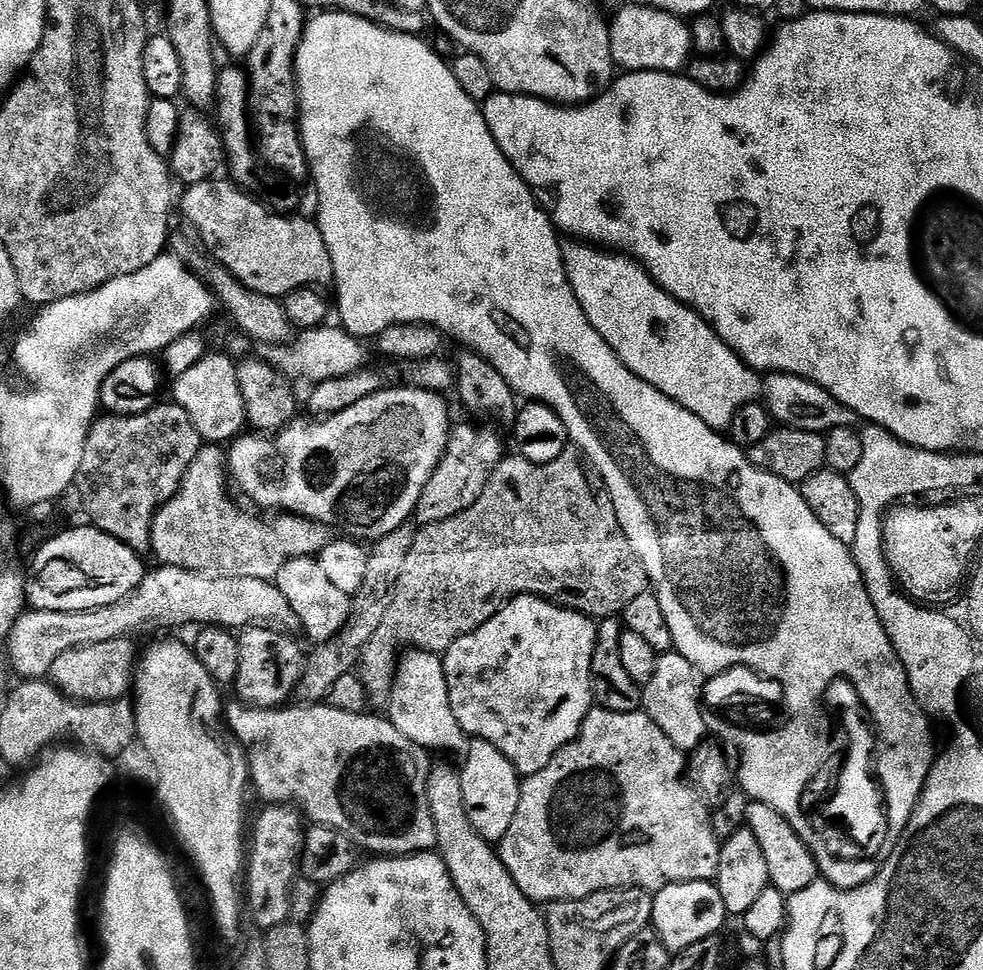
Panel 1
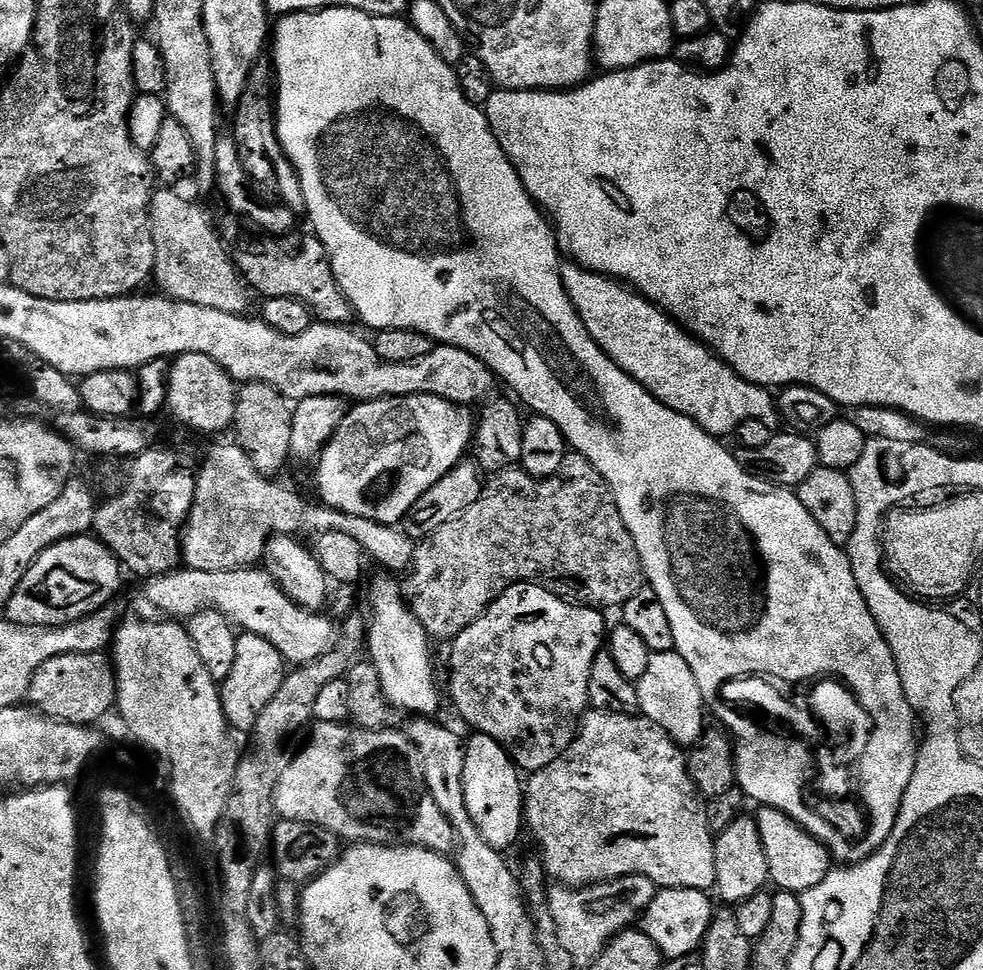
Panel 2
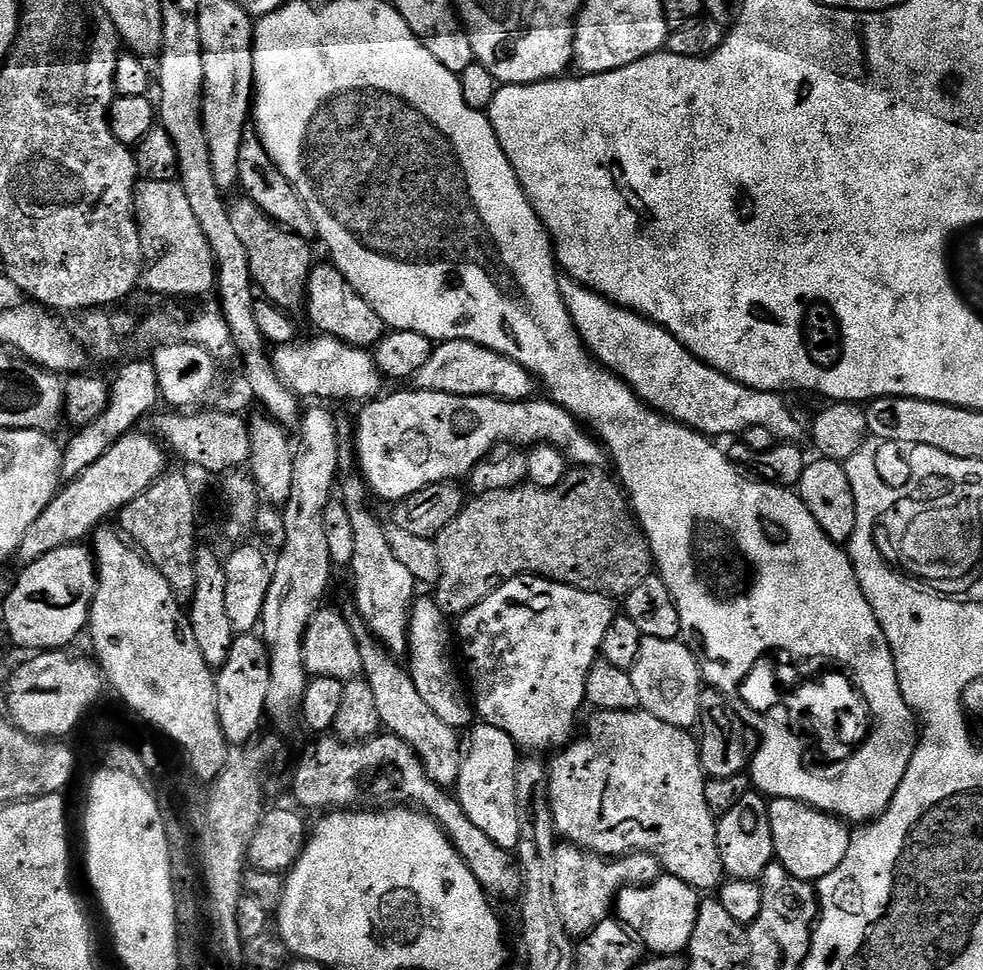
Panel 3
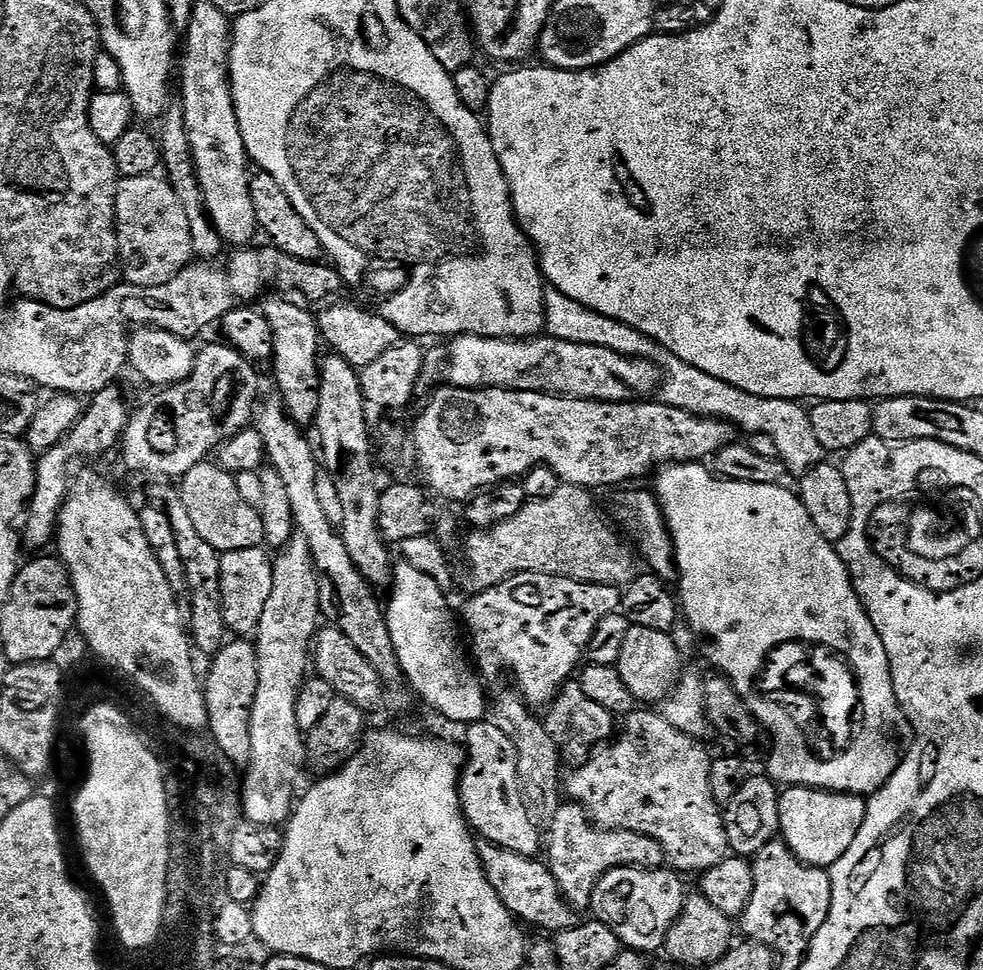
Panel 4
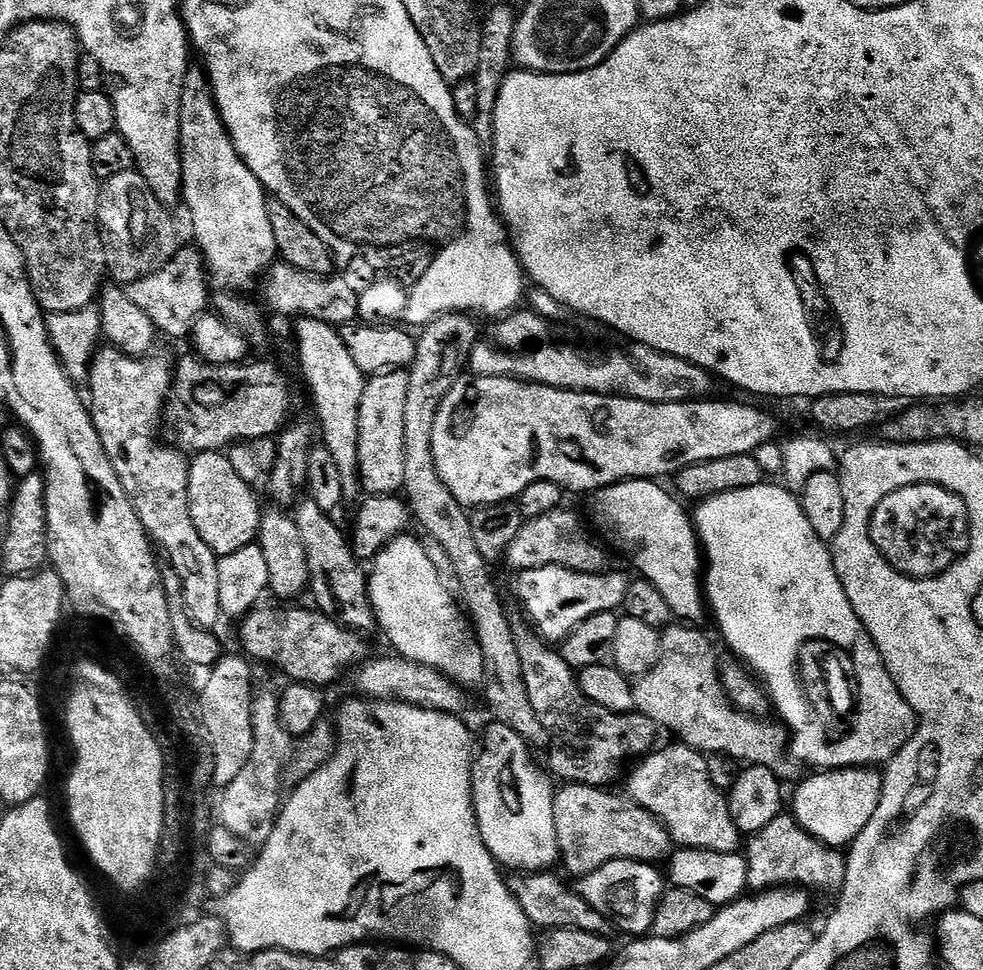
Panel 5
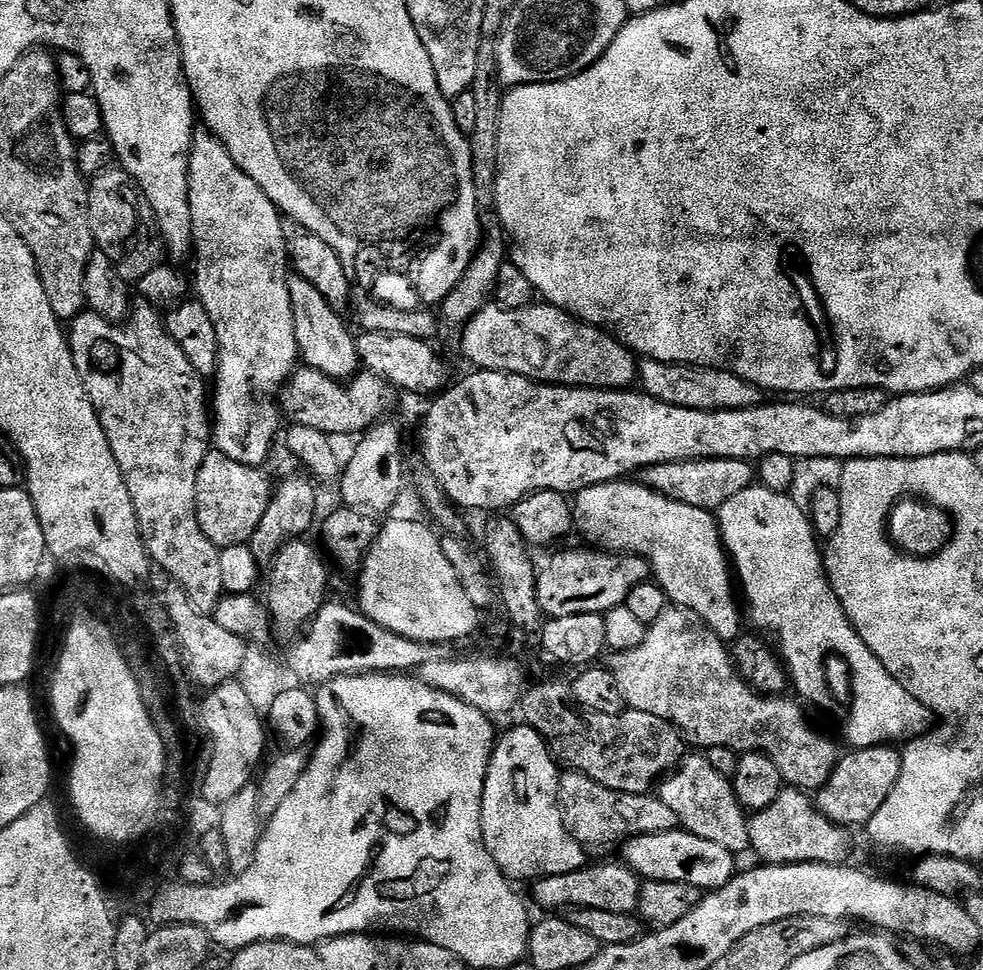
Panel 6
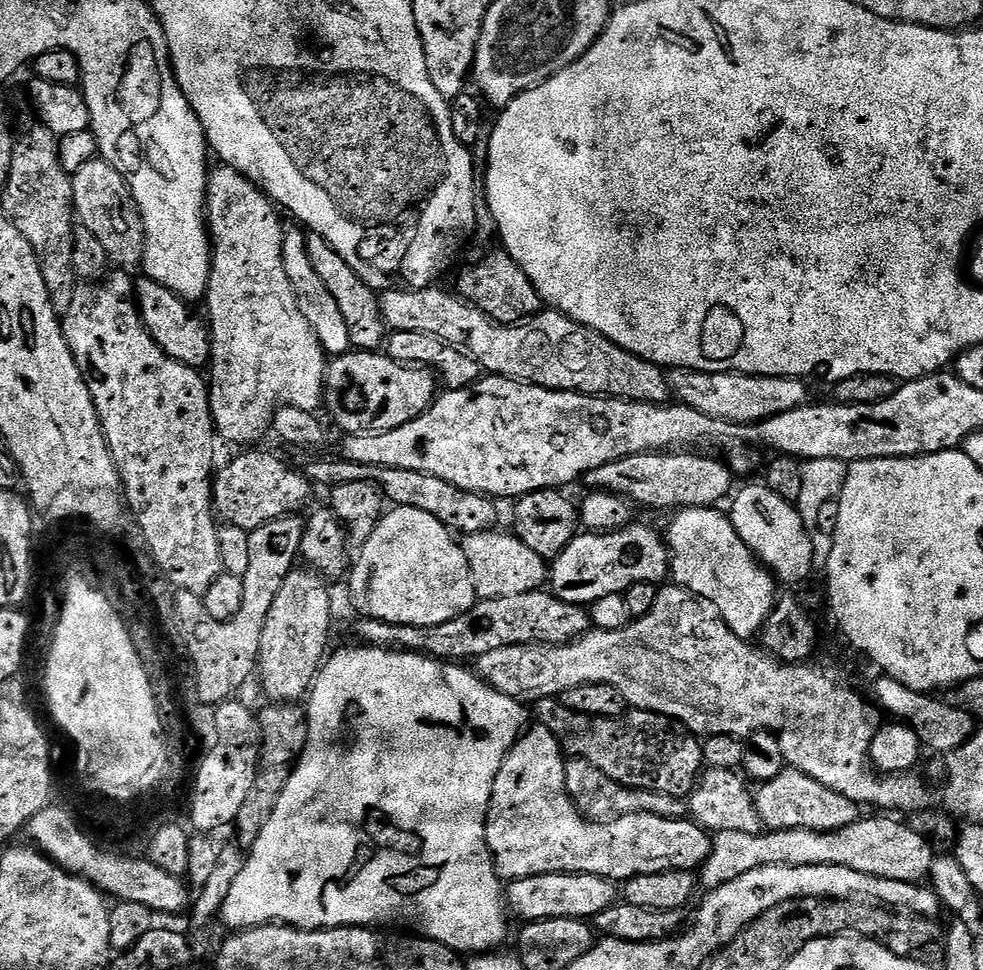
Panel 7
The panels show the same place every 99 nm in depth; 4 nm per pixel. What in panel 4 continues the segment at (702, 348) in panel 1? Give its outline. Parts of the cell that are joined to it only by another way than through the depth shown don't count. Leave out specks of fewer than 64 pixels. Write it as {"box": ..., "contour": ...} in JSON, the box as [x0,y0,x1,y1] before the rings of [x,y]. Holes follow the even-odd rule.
{"box":[544,286,825,477],"contour":[[[551,286],[544,289],[544,325],[547,335],[559,340],[578,342],[586,346],[606,346],[606,350],[614,350],[623,356],[638,356],[642,360],[652,360],[659,364],[666,373],[666,379],[661,383],[658,393],[659,403],[686,410],[695,416],[726,420],[739,431],[741,428],[745,434],[770,435],[778,446],[779,460],[788,467],[793,477],[804,476],[810,470],[814,470],[814,466],[825,463],[824,447],[814,434],[814,426],[810,426],[809,409],[803,403],[778,398],[758,398],[754,394],[746,394],[746,390],[738,390],[730,386],[730,382],[722,382],[682,362],[665,348],[656,345],[653,340],[646,338],[646,334],[614,318],[606,318],[606,314],[598,314],[582,306],[582,302],[574,302],[574,298],[566,298],[566,294]]]}

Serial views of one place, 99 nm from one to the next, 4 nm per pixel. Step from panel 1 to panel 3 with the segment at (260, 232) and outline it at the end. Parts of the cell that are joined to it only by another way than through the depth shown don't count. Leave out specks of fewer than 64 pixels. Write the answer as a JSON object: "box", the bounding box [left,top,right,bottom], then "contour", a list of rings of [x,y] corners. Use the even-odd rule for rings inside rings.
{"box":[306,262,386,349],"contour":[[[331,262],[317,263],[308,275],[306,293],[306,313],[308,320],[317,329],[317,333],[332,336],[355,348],[375,349],[380,339],[386,334],[386,326],[376,311],[354,290],[352,281],[344,279],[344,273],[337,270]]]}

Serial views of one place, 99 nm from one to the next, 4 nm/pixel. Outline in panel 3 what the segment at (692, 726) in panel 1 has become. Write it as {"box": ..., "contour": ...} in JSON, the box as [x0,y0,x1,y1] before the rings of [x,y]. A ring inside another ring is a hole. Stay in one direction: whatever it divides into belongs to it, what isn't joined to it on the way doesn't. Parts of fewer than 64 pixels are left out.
{"box":[630,636,702,730],"contour":[[[646,636],[630,671],[643,711],[654,714],[654,718],[662,718],[662,722],[670,722],[675,728],[692,730],[697,727],[702,691],[700,663],[683,639],[663,640]]]}

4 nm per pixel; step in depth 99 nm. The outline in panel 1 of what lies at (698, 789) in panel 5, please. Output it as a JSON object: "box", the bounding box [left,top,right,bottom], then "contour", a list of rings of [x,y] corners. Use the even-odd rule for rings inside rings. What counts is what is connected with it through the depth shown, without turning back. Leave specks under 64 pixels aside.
{"box":[498,706,721,906],"contour":[[[594,706],[586,714],[584,725],[580,728],[580,735],[575,741],[567,744],[553,758],[550,766],[546,766],[546,770],[538,770],[538,774],[527,777],[521,783],[518,814],[514,814],[514,822],[510,830],[506,830],[506,834],[498,842],[500,860],[510,874],[510,878],[518,886],[518,890],[537,906],[547,906],[559,900],[582,900],[587,896],[593,896],[596,892],[614,892],[617,888],[640,888],[643,892],[655,894],[666,886],[678,882],[715,881],[718,874],[721,841],[716,839],[712,829],[709,805],[701,799],[695,788],[682,779],[685,772],[685,753],[680,752],[674,746],[674,742],[666,738],[666,734],[662,734],[662,730],[650,719],[647,712],[641,710],[630,714],[614,714],[610,710]]]}

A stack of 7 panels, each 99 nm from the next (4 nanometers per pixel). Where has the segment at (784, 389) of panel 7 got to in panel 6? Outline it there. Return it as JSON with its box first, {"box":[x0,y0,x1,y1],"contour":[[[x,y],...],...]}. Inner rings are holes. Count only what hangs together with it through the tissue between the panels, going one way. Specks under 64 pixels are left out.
{"box":[638,358,762,412],"contour":[[[647,358],[639,361],[638,384],[647,395],[670,406],[707,412],[754,408],[762,400],[762,390],[757,384],[746,382],[732,372],[724,372],[721,368],[697,368],[691,364],[667,364],[661,360]]]}

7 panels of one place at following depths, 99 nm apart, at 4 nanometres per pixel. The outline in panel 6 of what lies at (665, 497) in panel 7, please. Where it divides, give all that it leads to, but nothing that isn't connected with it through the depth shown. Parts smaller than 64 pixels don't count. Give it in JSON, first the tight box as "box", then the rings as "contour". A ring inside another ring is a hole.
{"box":[638,460,754,510],"contour":[[[675,460],[641,468],[638,480],[671,500],[719,510],[727,500],[734,498],[734,494],[742,494],[742,490],[753,487],[754,468],[747,460]]]}

